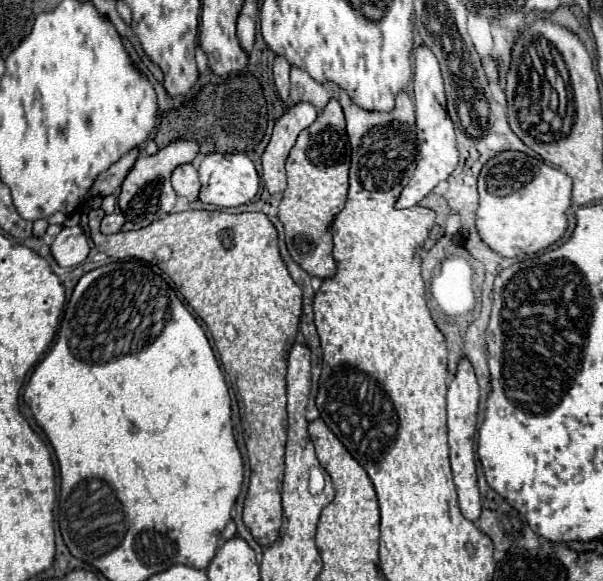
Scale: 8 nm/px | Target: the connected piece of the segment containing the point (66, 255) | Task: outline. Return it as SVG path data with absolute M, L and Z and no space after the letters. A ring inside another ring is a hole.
M80 225L76 227L62 227L58 237L54 239L54 259L60 267L76 267L80 265L88 253L90 245Z

